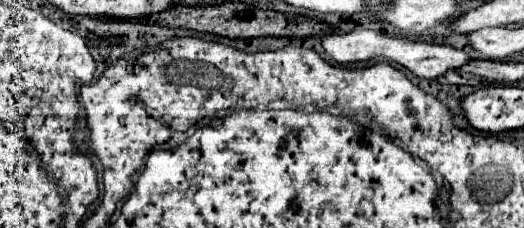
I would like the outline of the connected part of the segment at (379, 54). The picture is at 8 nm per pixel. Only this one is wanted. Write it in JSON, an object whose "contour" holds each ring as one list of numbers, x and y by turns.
{"contour":[[353,30,349,34,323,36,321,46,339,66,351,66,351,64,359,64,359,62,369,62,373,58,385,58,385,60,401,64,403,68,407,68,415,76,427,78,427,80,437,78,439,74,445,74,447,70,455,70,469,60,467,54,463,50,457,50,457,48,427,44,427,42,409,42,405,38,391,38,391,36,385,36,383,32,377,32,377,30]]}

